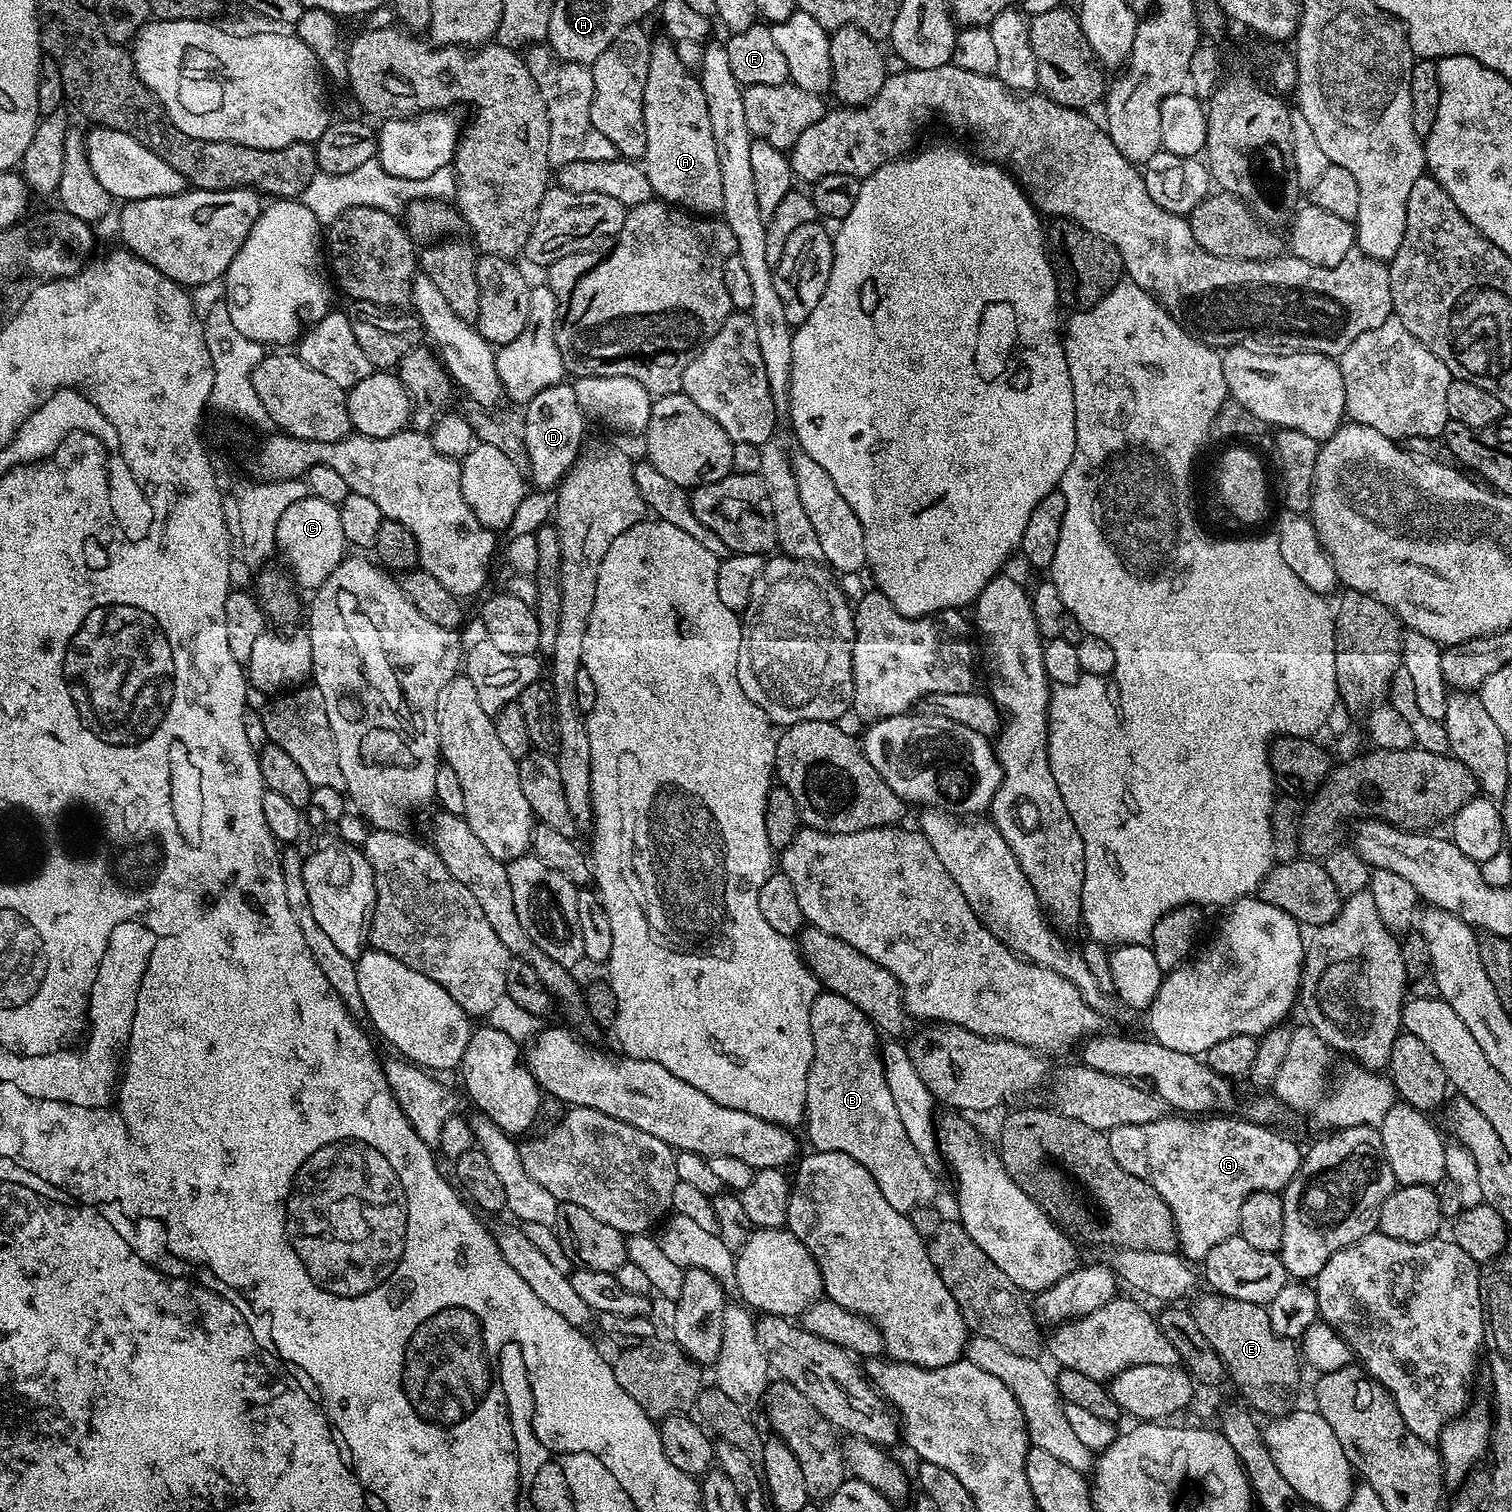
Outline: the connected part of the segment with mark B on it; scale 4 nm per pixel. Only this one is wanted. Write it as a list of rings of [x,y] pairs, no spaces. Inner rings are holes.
[[[824,990],[814,998],[814,1006],[810,1006],[810,1034],[814,1038],[814,1058],[806,1078],[804,1114],[811,1147],[818,1152],[850,1154],[854,1162],[866,1166],[874,1182],[878,1182],[882,1198],[886,1198],[894,1210],[907,1214],[915,1208],[931,1205],[936,1196],[936,1180],[932,1177],[935,1175],[933,1169],[927,1168],[922,1162],[910,1138],[906,1138],[906,1130],[902,1130],[902,1121],[898,1119],[890,1086],[886,1086],[884,1061],[878,1051],[878,1044],[876,1048],[878,1032],[868,1015],[858,1010],[854,1002]]]

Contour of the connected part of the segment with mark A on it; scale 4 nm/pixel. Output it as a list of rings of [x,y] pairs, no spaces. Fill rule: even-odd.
[[[655,41],[650,52],[645,93],[643,94],[643,122],[646,125],[646,150],[642,167],[650,179],[653,195],[673,206],[685,208],[698,216],[712,216],[722,210],[722,174],[718,165],[717,147],[710,125],[710,114],[706,107],[706,96],[702,92],[700,79],[690,74],[676,47],[671,41]]]

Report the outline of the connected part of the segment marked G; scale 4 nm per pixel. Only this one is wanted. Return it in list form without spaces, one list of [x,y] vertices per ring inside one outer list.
[[[1165,1114],[1161,1120],[1154,1122],[1144,1122],[1142,1126],[1118,1126],[1114,1130],[1110,1130],[1106,1135],[1108,1137],[1108,1149],[1114,1158],[1114,1162],[1118,1162],[1118,1166],[1122,1166],[1122,1170],[1126,1170],[1130,1174],[1134,1174],[1138,1178],[1147,1180],[1154,1186],[1154,1190],[1158,1190],[1158,1194],[1166,1202],[1166,1206],[1170,1208],[1170,1214],[1174,1218],[1174,1226],[1176,1227],[1176,1243],[1178,1252],[1184,1260],[1188,1262],[1202,1262],[1206,1258],[1206,1254],[1210,1254],[1210,1250],[1214,1250],[1214,1246],[1218,1246],[1218,1242],[1226,1242],[1226,1238],[1237,1235],[1240,1231],[1240,1211],[1242,1210],[1242,1202],[1246,1202],[1246,1198],[1255,1192],[1274,1192],[1279,1193],[1287,1188],[1296,1173],[1300,1171],[1300,1162],[1302,1159],[1302,1148],[1299,1148],[1292,1140],[1287,1140],[1284,1136],[1279,1136],[1275,1132],[1275,1127],[1255,1124],[1250,1119],[1241,1118],[1241,1120],[1212,1120],[1216,1118],[1204,1118],[1199,1124],[1199,1119],[1185,1118],[1180,1114]]]

